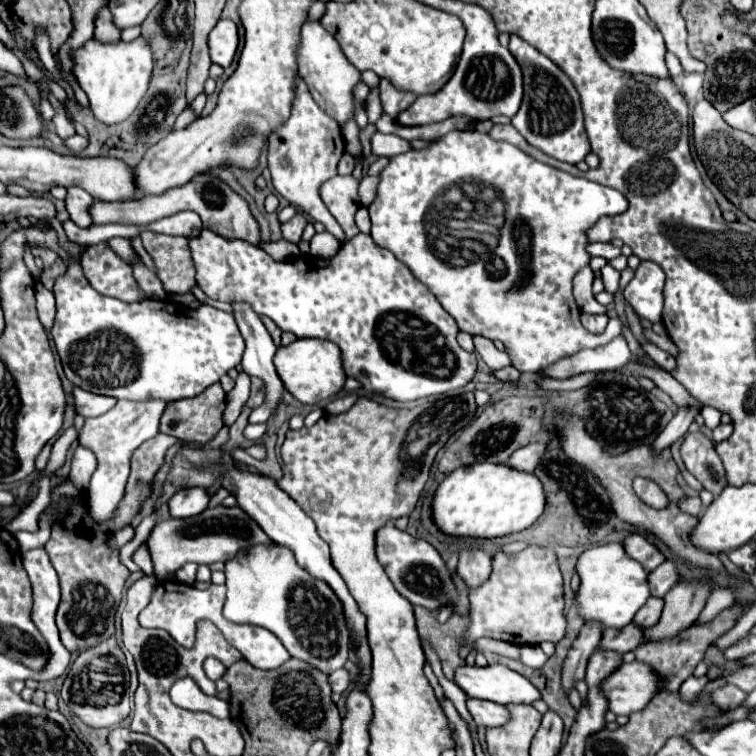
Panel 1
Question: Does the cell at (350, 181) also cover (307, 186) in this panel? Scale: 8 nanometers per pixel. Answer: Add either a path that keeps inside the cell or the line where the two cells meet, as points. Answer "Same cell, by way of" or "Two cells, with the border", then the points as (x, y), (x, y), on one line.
Two cells, with the border (337, 175), (326, 180), (319, 189), (319, 193), (326, 208), (334, 215), (338, 224), (342, 227), (345, 234), (345, 242)

